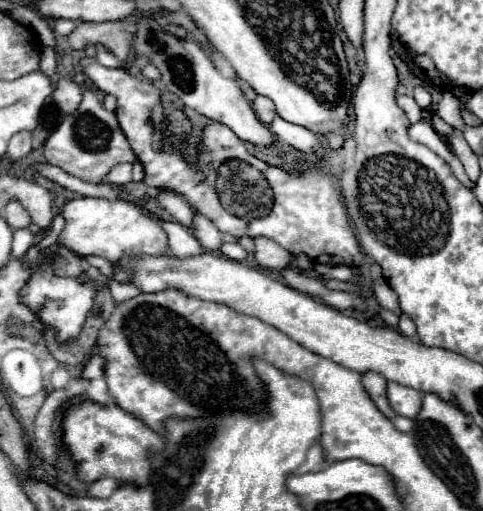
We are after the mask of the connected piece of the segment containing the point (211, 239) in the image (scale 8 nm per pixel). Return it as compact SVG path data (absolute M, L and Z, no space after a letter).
M195 213L195 217L193 217L193 235L207 251L219 251L219 247L223 245L221 231L213 225L211 219L207 219L201 213Z

